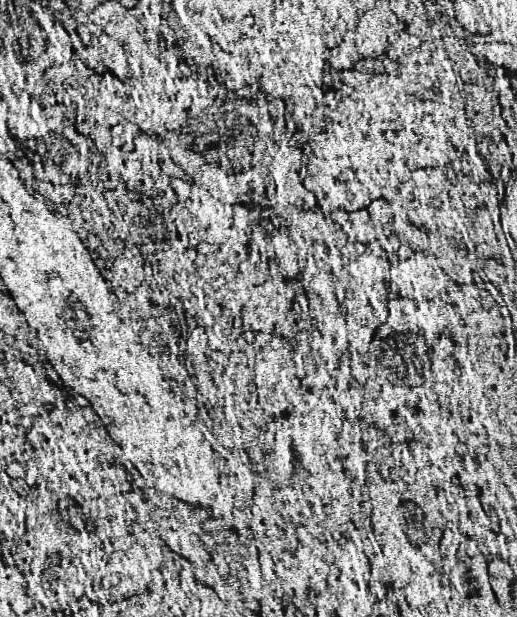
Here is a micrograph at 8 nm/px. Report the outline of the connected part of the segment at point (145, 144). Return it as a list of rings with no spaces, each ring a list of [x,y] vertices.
[[[136,133],[134,139],[134,157],[140,163],[140,169],[146,177],[156,179],[160,175],[160,165],[158,165],[158,145],[144,133]]]

